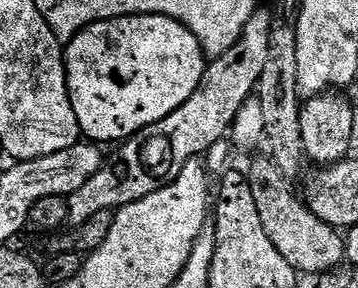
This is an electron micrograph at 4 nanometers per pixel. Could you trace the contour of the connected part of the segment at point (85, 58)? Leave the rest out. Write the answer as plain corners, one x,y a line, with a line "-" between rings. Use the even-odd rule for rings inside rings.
118,16
115,20
101,20
95,24
90,24
83,32
77,32
68,41
64,48
64,55
66,58
66,85
70,91
72,110
76,110
78,131
87,141
97,142
102,146
106,146
109,140
115,140
115,142
129,140
130,137
136,136
140,129
160,122
160,118
168,118
168,114
172,114
172,110
184,106
184,102
188,102
188,98
192,98
196,86
200,86
208,63
208,56
202,51
196,34
192,34
192,30
188,30
188,26
184,26
167,16

